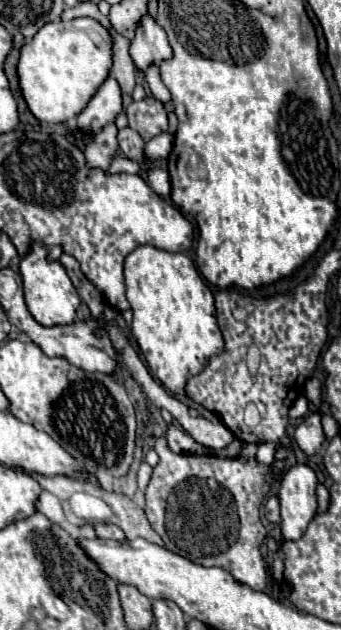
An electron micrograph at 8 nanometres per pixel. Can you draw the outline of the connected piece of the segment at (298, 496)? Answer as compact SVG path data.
M305 464L291 466L279 486L281 502L281 534L287 540L299 540L307 530L309 522L317 514L317 496L315 496L317 476Z

